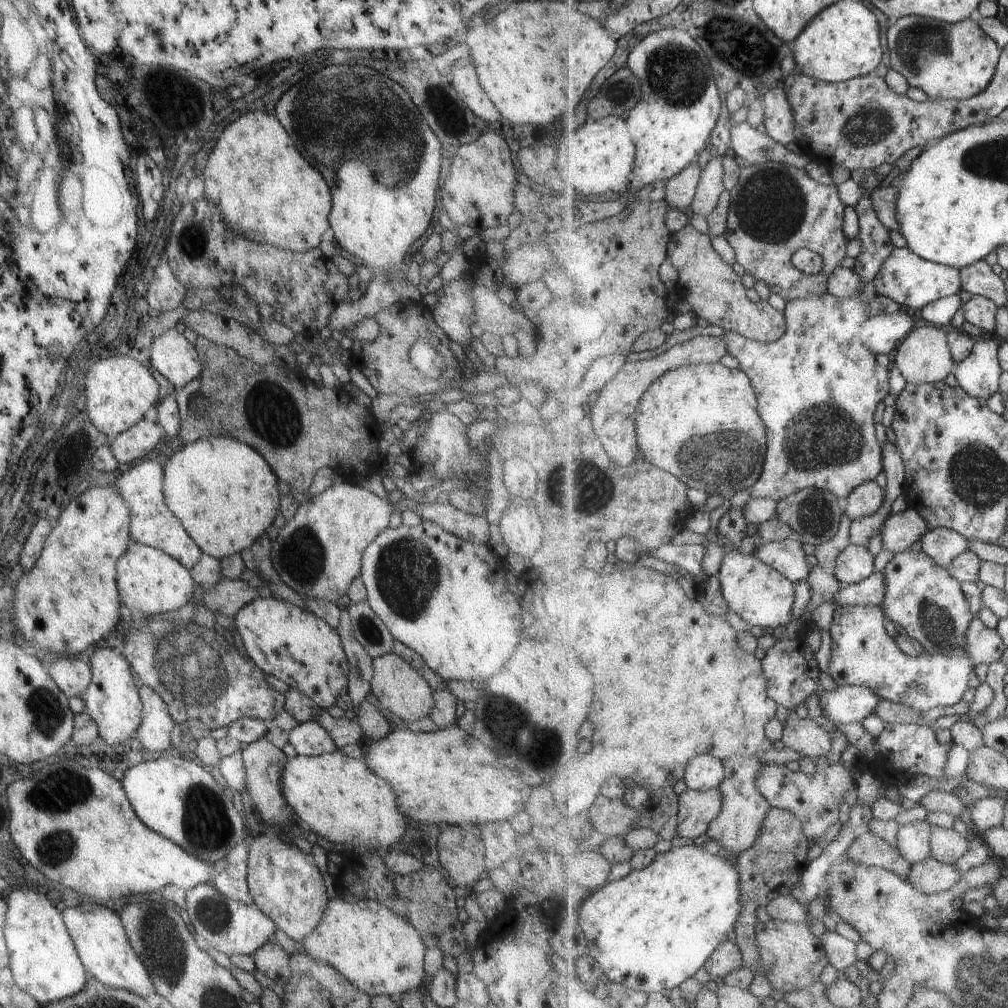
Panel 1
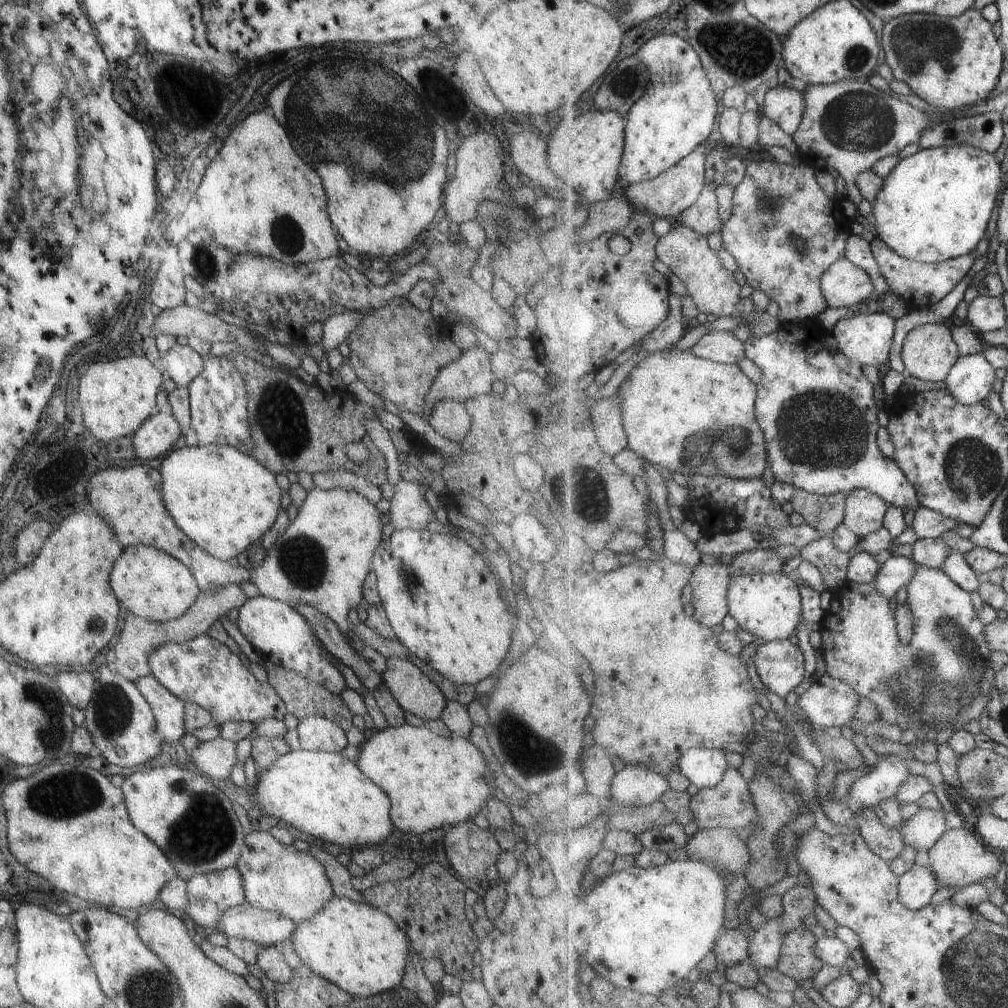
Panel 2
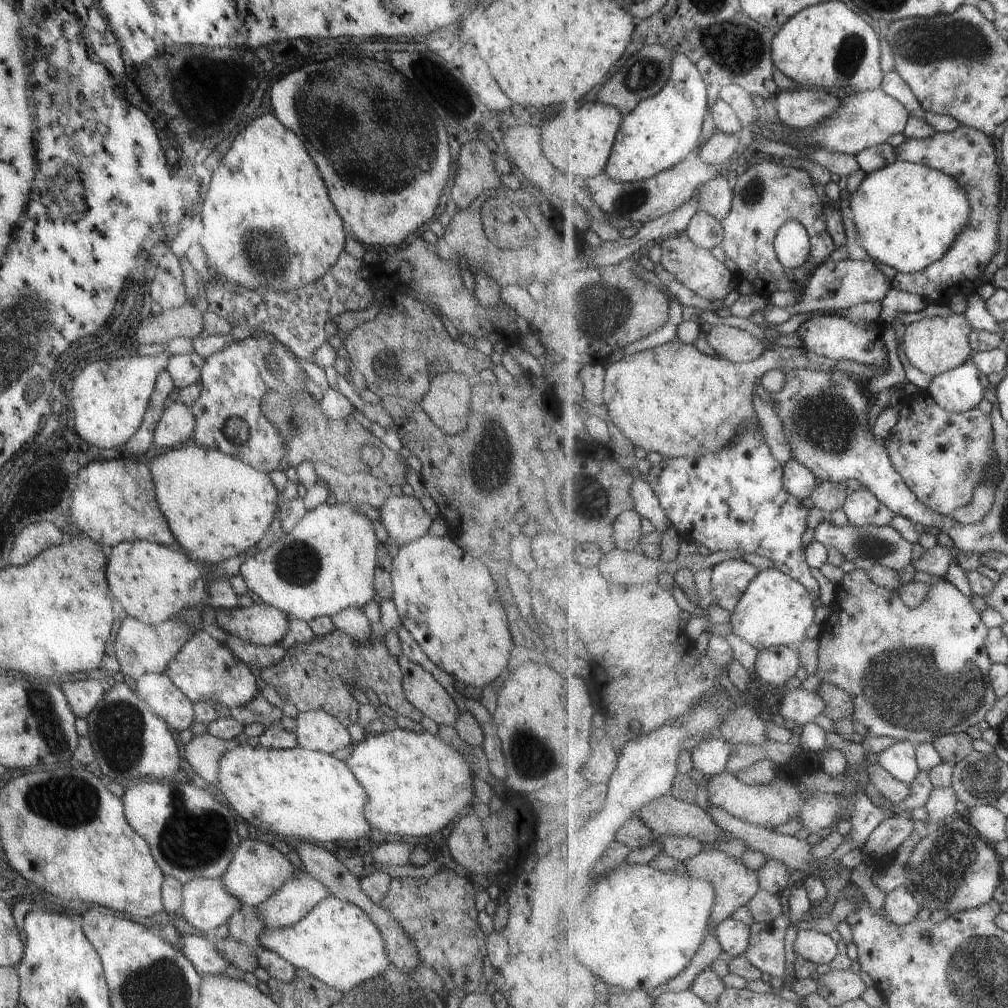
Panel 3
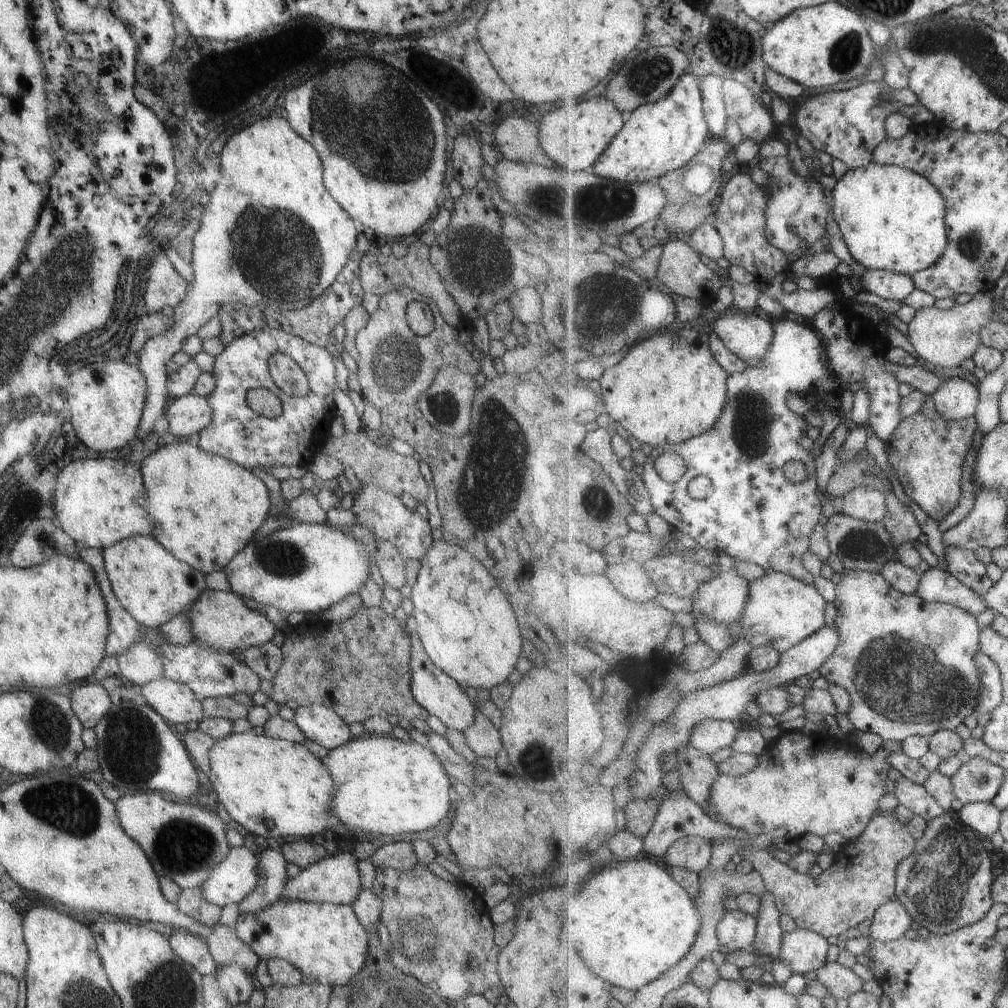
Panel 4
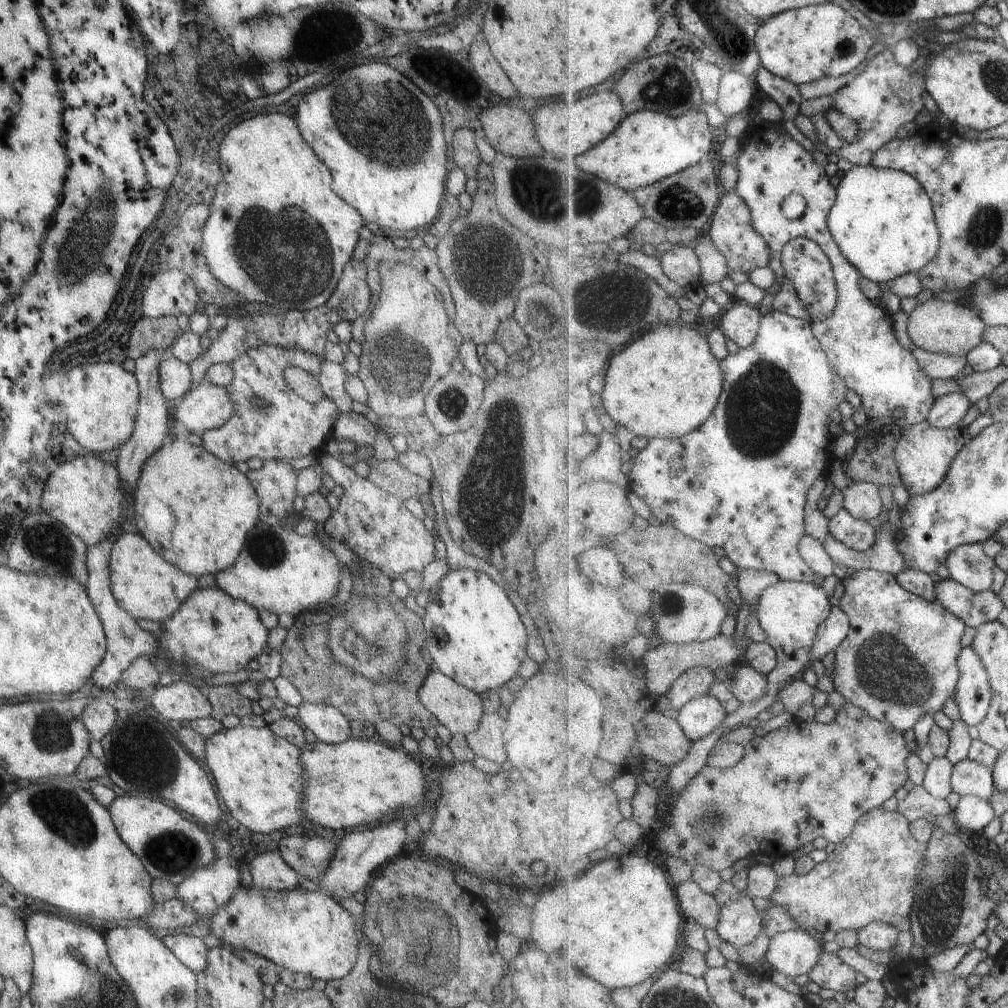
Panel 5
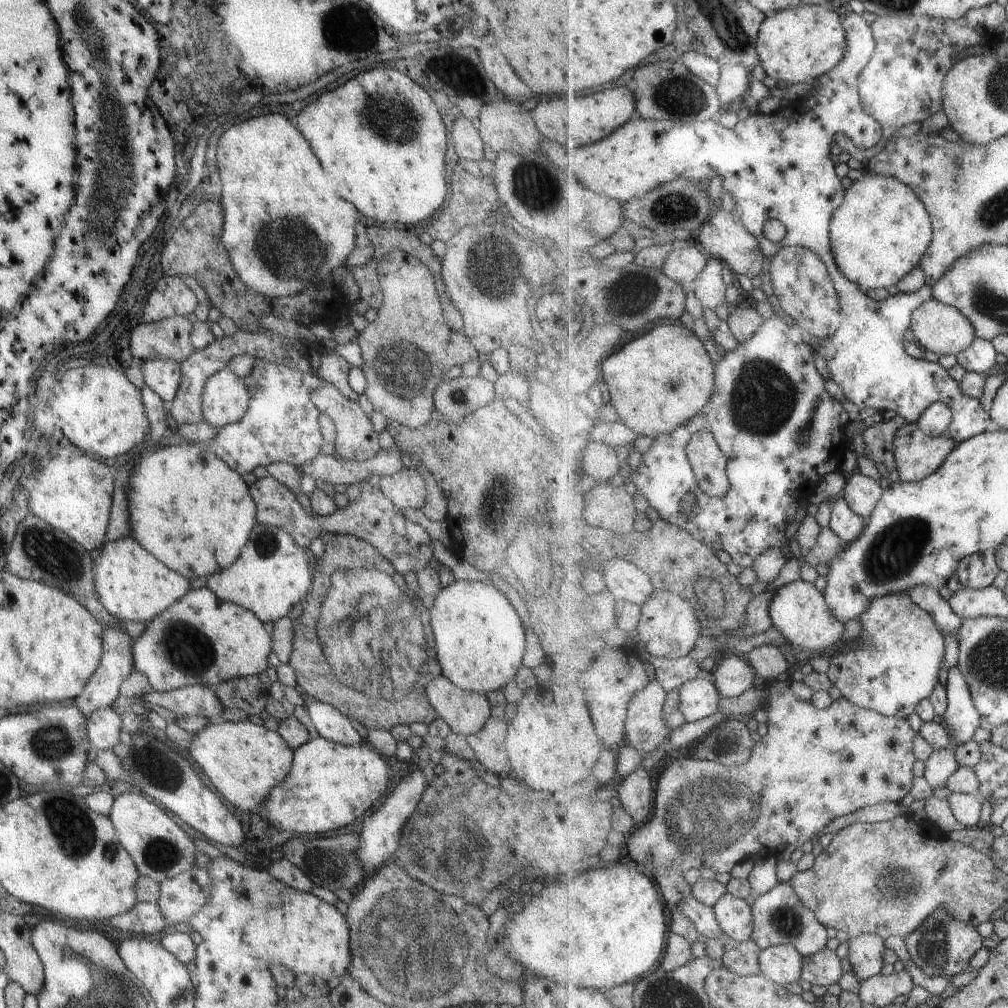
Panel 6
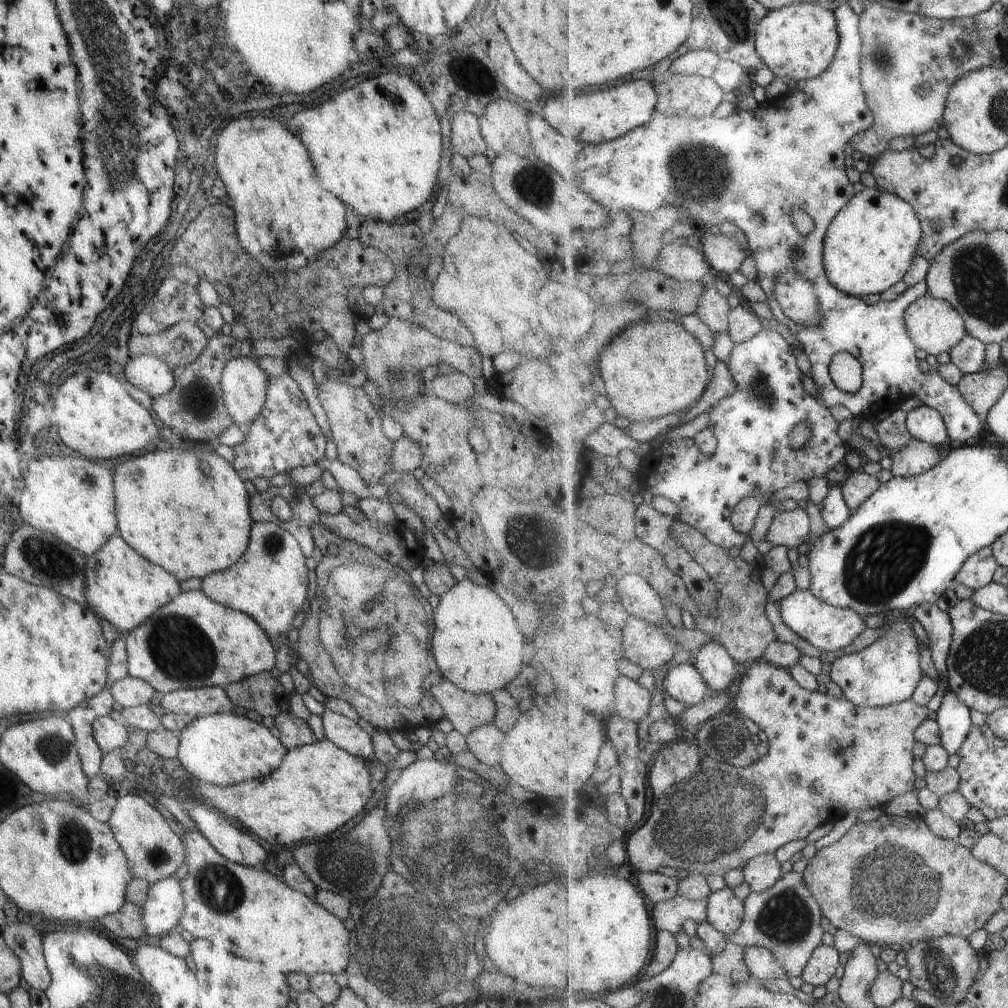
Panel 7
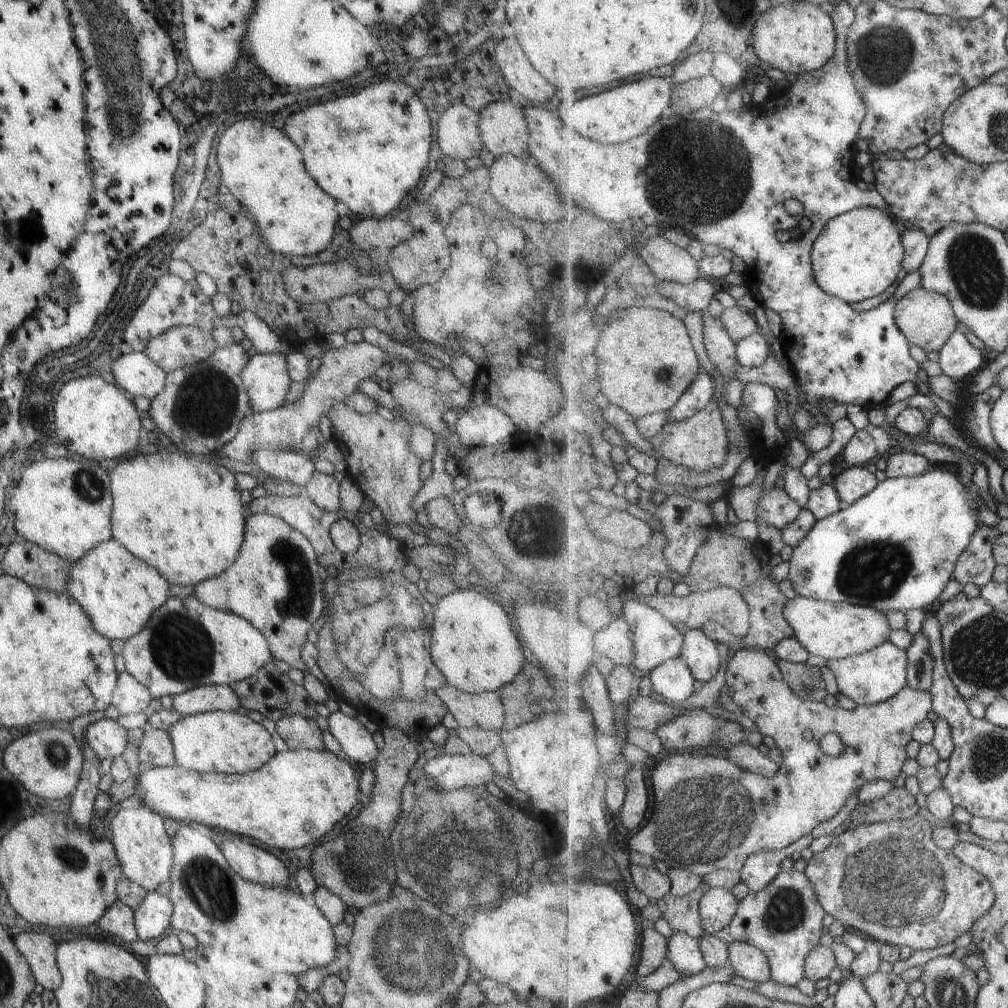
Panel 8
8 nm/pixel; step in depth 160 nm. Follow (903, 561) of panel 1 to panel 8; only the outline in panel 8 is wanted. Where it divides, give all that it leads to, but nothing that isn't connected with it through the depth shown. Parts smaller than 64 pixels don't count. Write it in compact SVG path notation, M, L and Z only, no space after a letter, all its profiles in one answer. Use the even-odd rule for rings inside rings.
M890 640L863 654L827 662L835 676L839 692L857 705L876 705L900 693L908 686L909 663L907 651L896 647Z

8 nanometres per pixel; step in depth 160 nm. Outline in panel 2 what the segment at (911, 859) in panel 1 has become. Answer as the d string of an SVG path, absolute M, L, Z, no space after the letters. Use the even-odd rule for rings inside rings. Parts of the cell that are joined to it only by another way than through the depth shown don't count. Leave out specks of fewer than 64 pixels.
M919 809L912 817L901 824L905 846L929 852L939 842L947 830L945 811Z

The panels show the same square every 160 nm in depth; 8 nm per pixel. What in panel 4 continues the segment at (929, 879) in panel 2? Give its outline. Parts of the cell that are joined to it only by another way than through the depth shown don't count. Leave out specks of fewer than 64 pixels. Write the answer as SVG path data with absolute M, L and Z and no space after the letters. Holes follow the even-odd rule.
M899 900L889 901L876 913L869 934L873 939L887 943L903 937L911 926L912 916L905 905Z

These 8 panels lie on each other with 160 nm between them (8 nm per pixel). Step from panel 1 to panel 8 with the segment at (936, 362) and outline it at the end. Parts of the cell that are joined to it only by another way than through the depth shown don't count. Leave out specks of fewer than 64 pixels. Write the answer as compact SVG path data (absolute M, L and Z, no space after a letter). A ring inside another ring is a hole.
M921 285L899 300L896 306L896 323L911 344L919 346L925 352L939 352L957 331L961 322L945 295Z

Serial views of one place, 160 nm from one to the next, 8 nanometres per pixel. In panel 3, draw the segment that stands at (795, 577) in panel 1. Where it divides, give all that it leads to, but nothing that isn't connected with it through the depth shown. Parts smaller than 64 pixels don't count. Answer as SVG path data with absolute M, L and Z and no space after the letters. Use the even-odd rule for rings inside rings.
M740 557L717 563L711 570L712 587L718 606L733 614L750 582L757 578L760 571Z

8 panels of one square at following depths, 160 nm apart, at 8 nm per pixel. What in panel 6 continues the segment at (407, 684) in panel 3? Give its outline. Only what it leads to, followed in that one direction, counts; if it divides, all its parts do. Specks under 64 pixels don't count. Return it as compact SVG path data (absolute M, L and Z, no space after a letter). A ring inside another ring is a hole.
M442 675L427 682L424 696L450 732L469 736L490 718L489 702L483 694L459 689Z

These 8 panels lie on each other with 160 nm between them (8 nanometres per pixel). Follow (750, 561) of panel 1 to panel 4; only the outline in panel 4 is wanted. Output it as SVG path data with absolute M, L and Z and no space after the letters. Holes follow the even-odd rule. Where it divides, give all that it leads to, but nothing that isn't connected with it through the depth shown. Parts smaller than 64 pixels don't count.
M773 570L750 583L750 593L746 611L735 627L739 637L750 642L750 647L769 645L783 654L792 649L827 622L827 602L814 585Z

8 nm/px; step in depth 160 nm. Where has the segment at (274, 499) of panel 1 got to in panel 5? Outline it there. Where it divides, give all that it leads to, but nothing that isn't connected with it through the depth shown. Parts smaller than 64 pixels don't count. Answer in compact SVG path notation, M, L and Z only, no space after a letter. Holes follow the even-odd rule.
M179 439L165 441L143 464L132 500L131 528L137 528L165 562L194 577L215 576L233 565L245 534L260 516L257 495L245 474L213 458L200 446ZM165 512L179 512L181 518ZM135 516L141 520L135 520Z

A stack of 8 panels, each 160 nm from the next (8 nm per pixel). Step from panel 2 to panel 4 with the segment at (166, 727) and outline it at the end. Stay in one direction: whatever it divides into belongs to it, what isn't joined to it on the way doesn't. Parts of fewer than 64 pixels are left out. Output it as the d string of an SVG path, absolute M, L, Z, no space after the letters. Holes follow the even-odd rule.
M161 676L140 686L140 694L149 705L170 726L199 722L202 719L200 699L183 683Z

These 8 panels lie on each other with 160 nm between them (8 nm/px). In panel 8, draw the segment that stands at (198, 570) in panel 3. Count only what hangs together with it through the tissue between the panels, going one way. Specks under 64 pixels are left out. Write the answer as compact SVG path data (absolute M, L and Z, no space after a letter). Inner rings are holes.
M112 538L96 544L69 567L66 592L84 610L91 628L110 641L124 641L137 634L147 624L151 614L167 600L169 586L157 571L135 558Z

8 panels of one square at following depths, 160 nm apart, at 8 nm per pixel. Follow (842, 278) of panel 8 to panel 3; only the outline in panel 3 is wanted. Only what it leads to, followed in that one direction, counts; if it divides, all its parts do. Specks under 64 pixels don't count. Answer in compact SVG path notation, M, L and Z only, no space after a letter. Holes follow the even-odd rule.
M905 160L867 174L849 196L849 208L867 257L907 274L943 258L972 213L967 193L956 178Z

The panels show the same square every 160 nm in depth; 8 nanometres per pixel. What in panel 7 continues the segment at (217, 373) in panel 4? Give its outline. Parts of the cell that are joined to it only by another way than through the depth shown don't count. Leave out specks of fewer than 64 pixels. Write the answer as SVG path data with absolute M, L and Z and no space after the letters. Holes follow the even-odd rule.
M289 375L269 377L265 398L261 412L244 433L245 441L232 447L234 457L230 463L242 481L259 477L269 480L275 474L287 473L295 467L313 465L324 456L325 438L307 408L299 386Z

